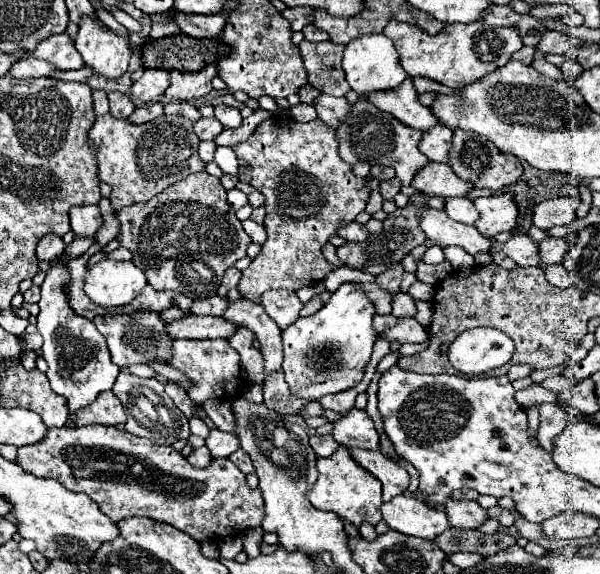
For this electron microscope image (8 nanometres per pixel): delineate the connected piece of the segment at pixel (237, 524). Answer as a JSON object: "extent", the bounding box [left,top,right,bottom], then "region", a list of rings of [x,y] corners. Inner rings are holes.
{"extent":[17,425,265,541],"region":[[[87,425],[87,427],[49,427],[47,437],[37,441],[35,445],[19,447],[17,463],[37,477],[57,479],[63,487],[75,493],[85,493],[93,499],[99,509],[113,521],[119,523],[127,517],[149,517],[153,521],[169,523],[179,531],[185,531],[195,541],[219,541],[227,535],[243,533],[245,529],[259,527],[265,511],[263,497],[259,489],[249,489],[245,475],[229,461],[229,459],[213,459],[209,467],[197,469],[187,463],[187,459],[175,451],[173,447],[155,445],[147,439],[133,437],[125,429],[103,427],[103,425]]]}

